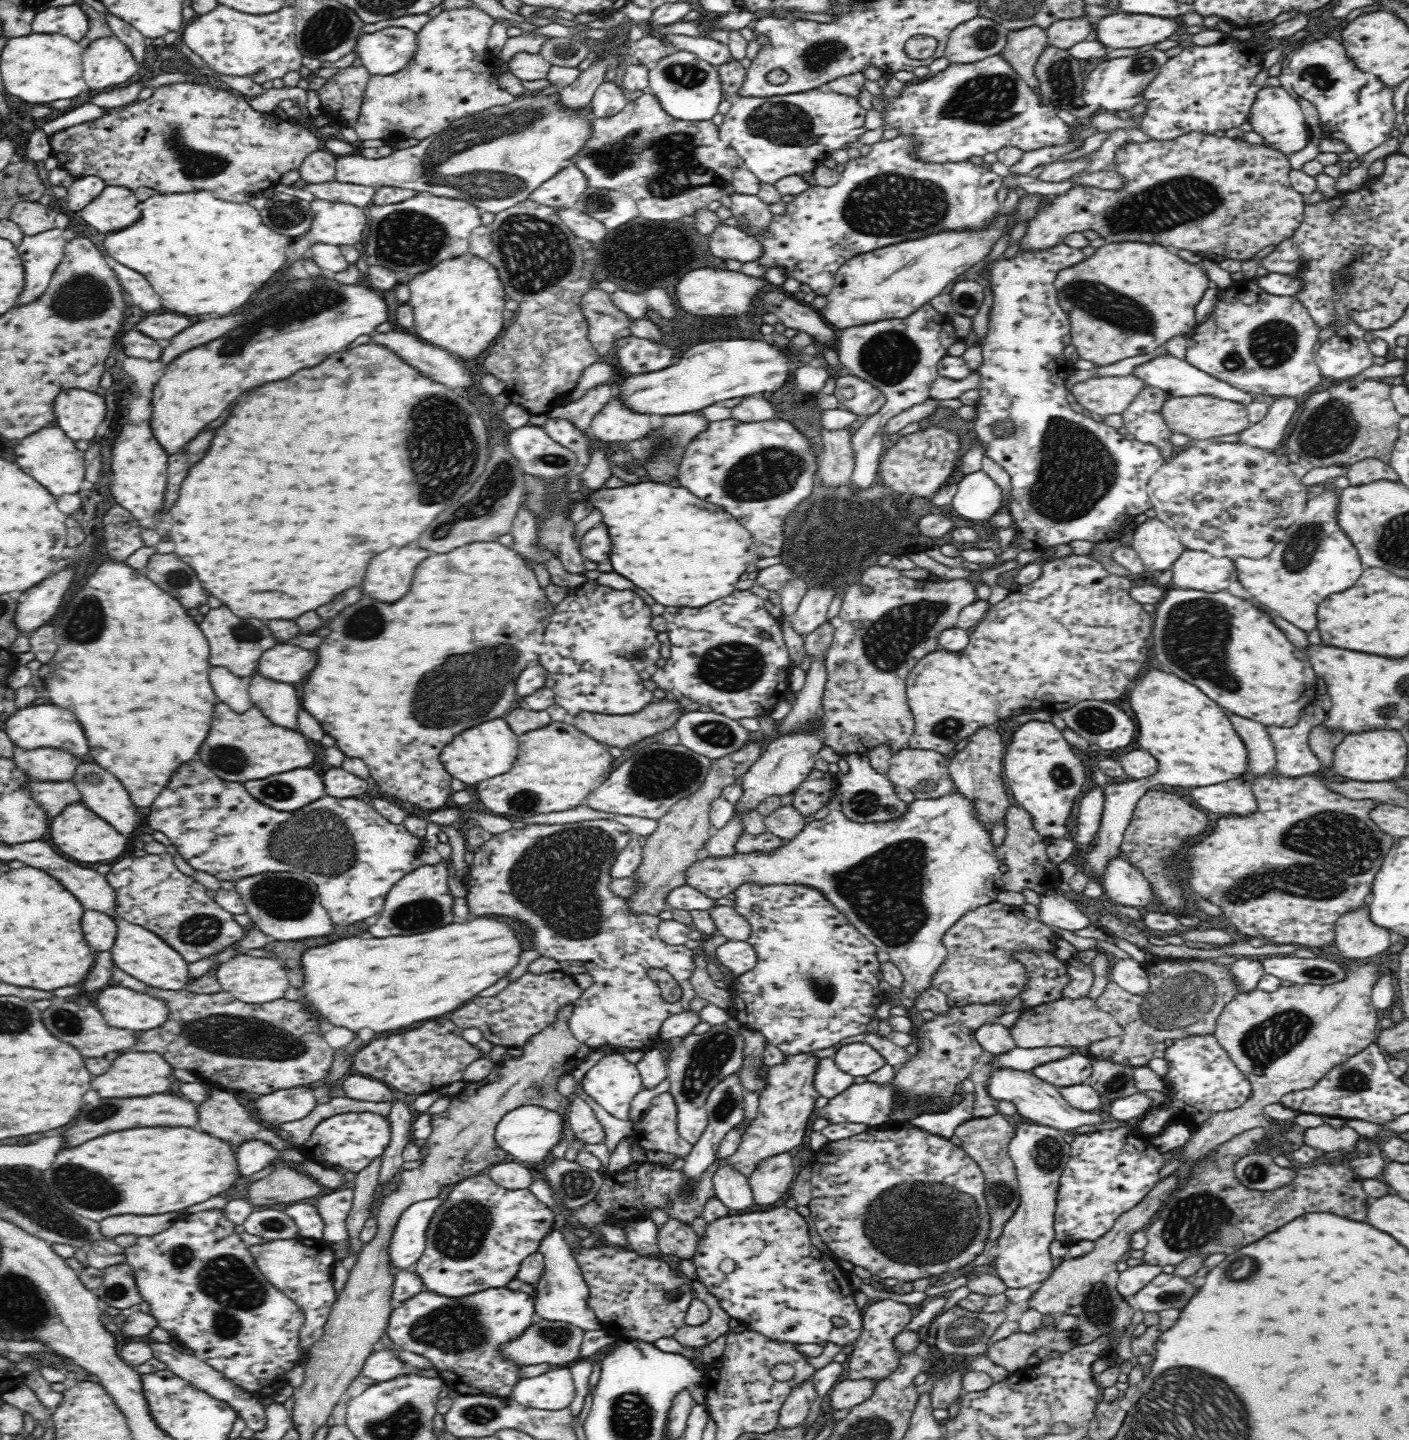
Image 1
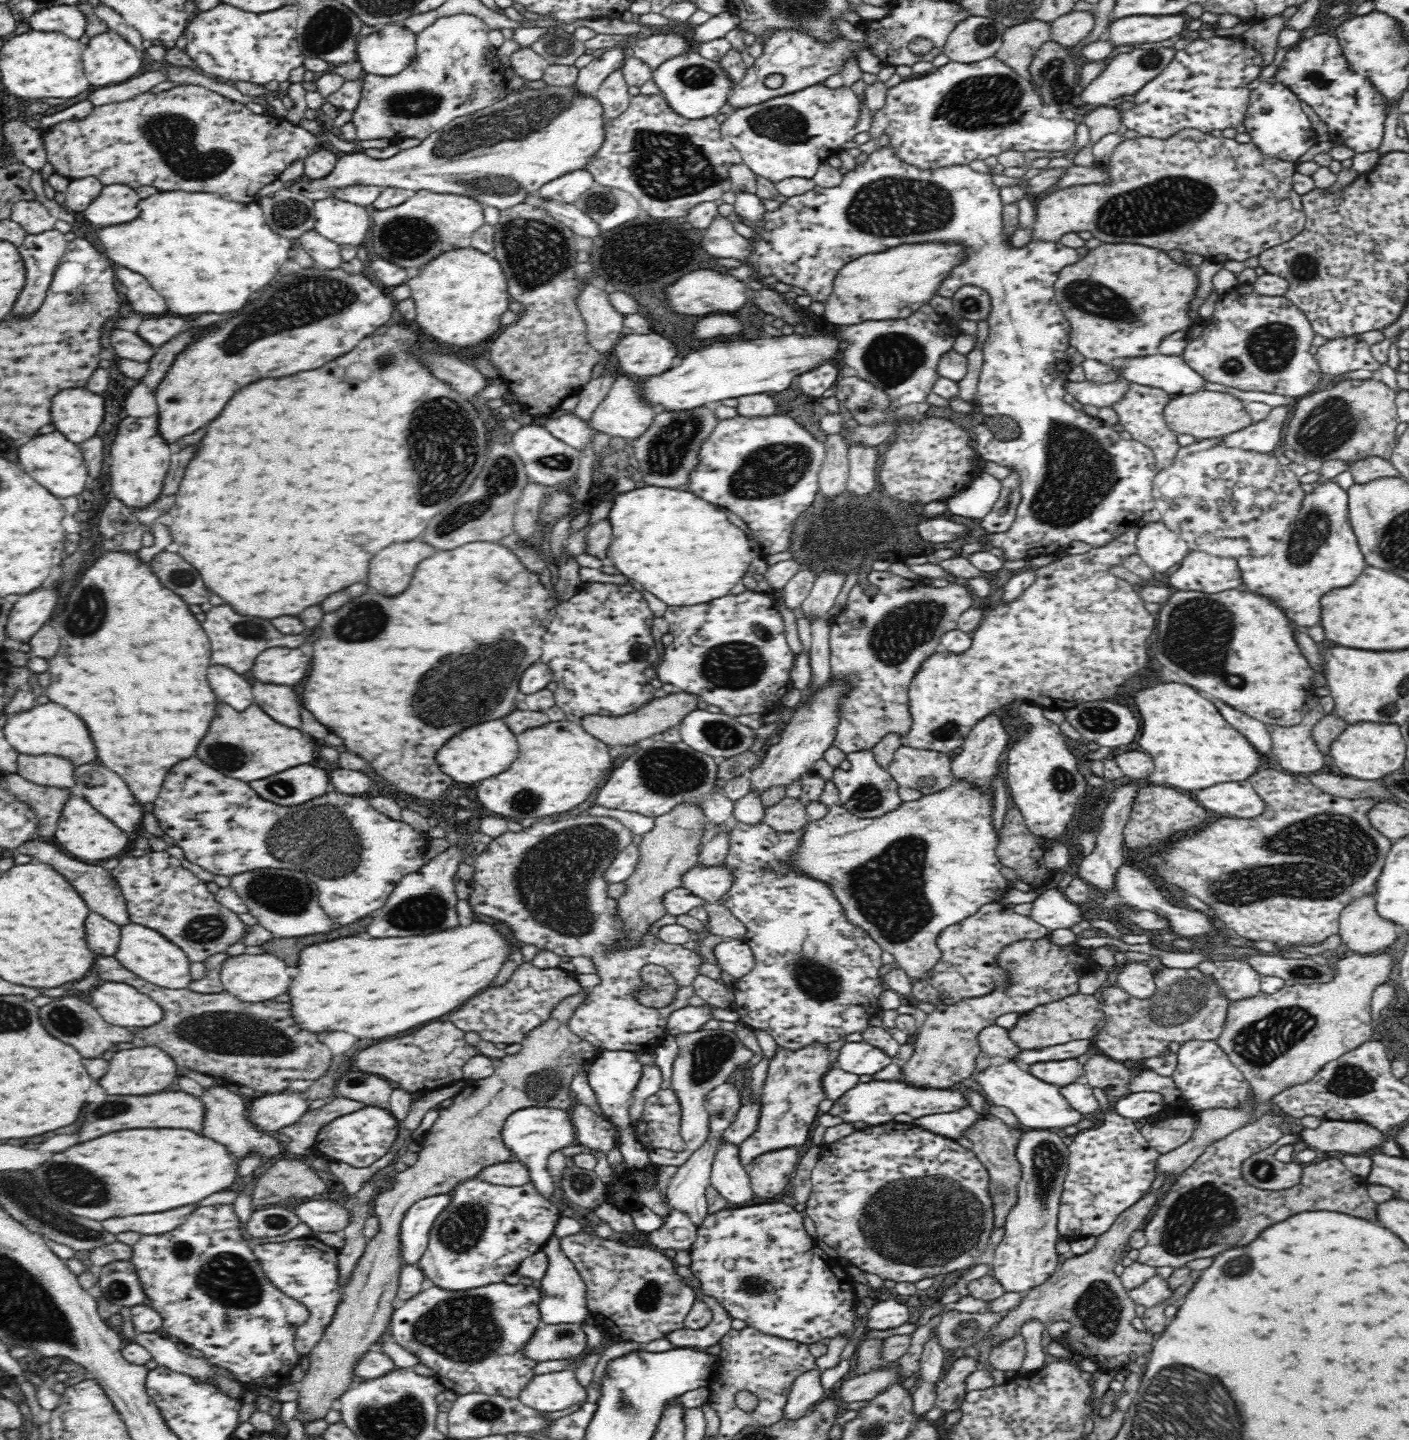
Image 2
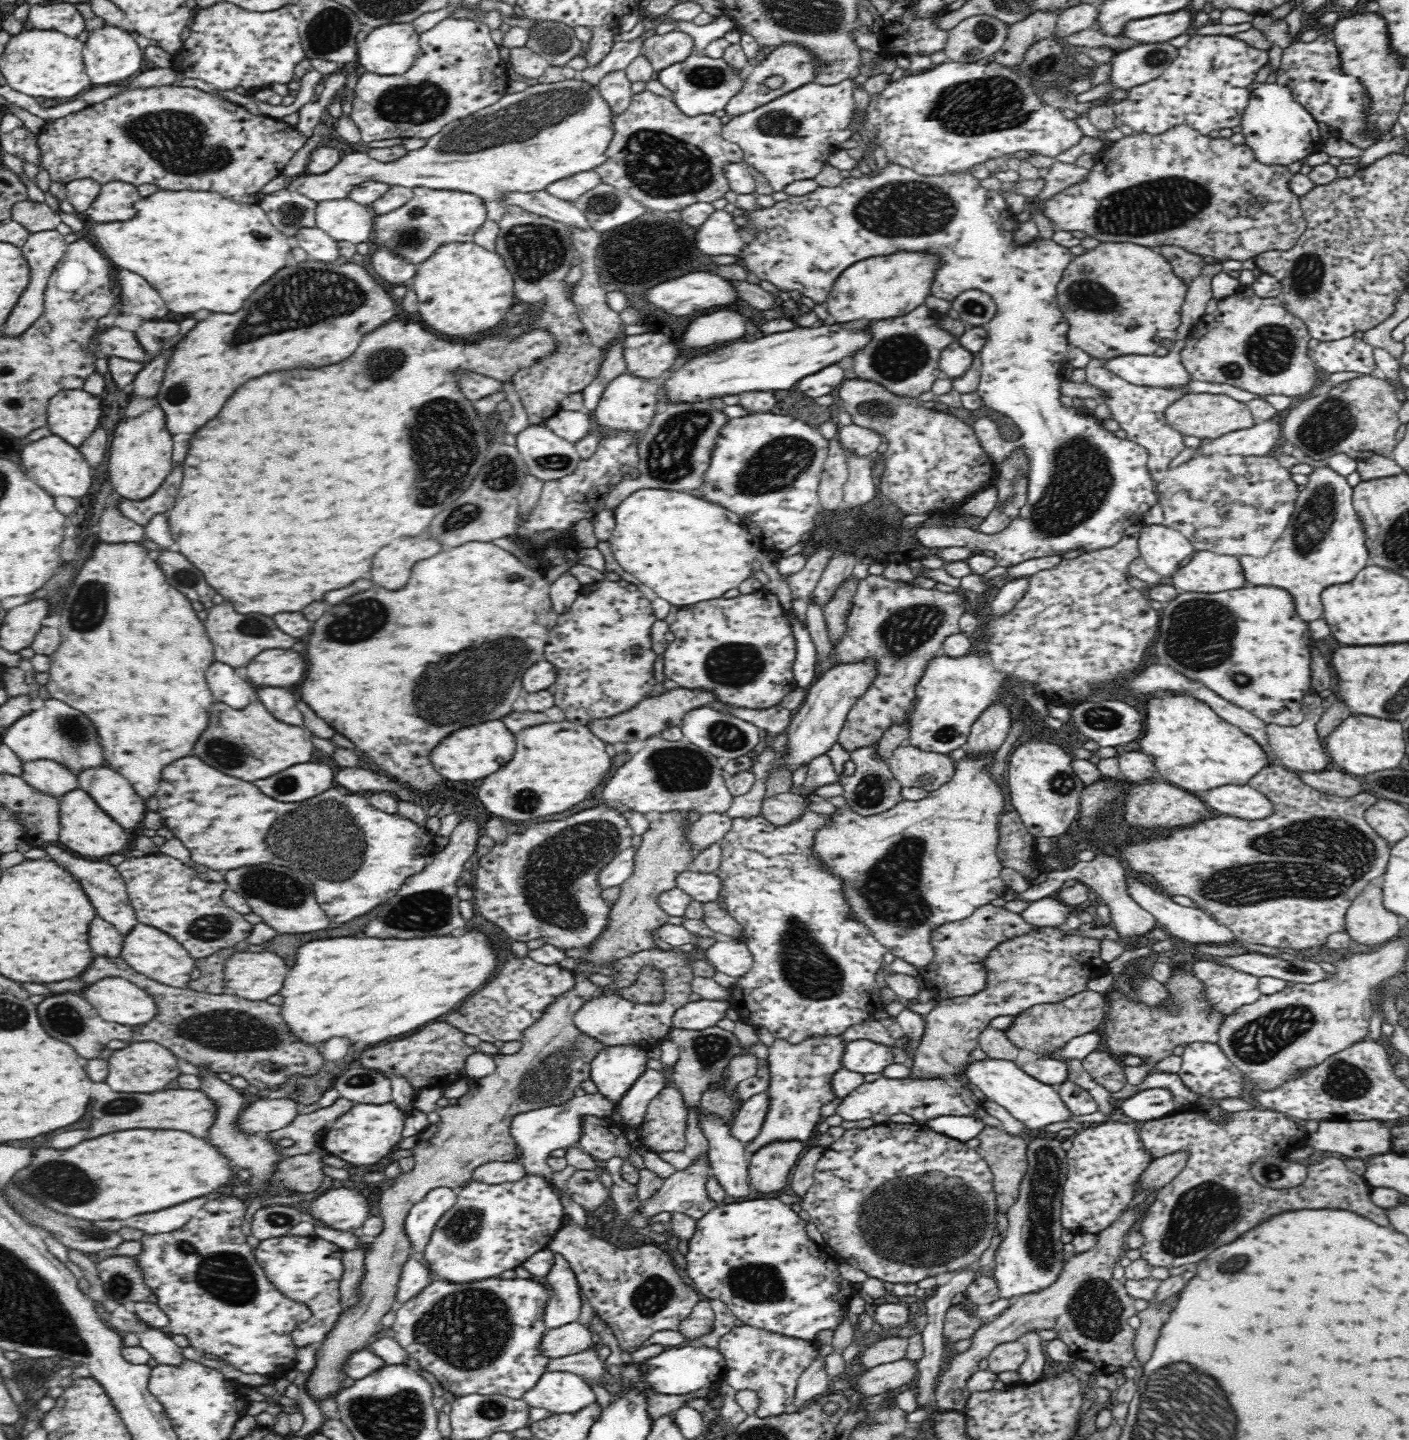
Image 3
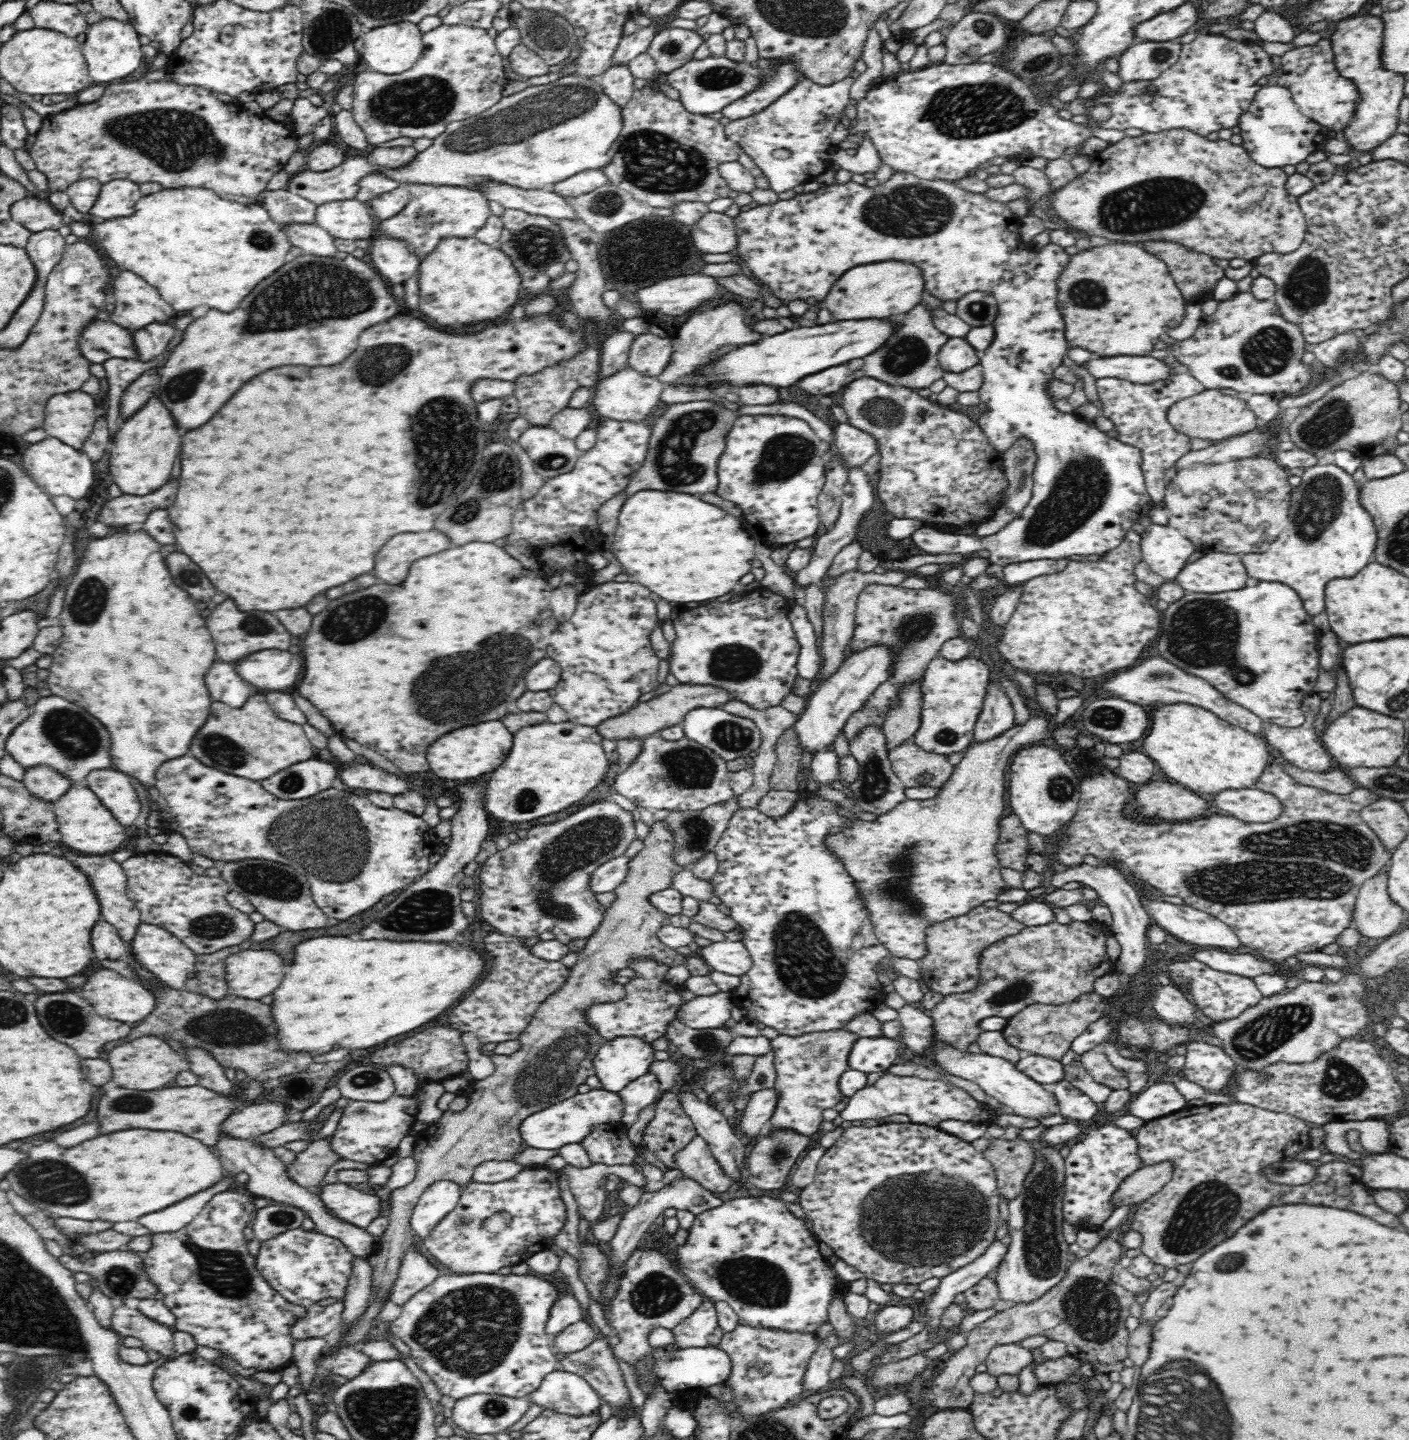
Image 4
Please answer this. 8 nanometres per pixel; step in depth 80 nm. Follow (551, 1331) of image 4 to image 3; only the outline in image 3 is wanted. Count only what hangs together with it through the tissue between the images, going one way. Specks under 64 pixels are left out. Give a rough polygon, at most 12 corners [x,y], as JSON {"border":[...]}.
{"border":[[554,1253],[547,1330],[580,1318],[579,1282],[565,1256]]}

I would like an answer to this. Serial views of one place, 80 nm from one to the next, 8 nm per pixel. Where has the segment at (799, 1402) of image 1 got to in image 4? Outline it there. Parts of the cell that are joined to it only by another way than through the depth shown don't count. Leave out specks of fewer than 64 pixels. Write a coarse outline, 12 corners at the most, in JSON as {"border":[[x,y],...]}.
{"border":[[837,1330],[819,1340],[804,1375],[803,1395],[832,1385],[828,1372],[842,1344]]}

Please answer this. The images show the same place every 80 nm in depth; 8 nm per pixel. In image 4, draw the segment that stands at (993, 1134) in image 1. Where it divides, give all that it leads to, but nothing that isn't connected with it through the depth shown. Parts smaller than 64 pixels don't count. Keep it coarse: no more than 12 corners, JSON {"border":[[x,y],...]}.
{"border":[[992,1139],[983,1153],[1001,1198],[1012,1200],[1034,1166],[1029,1142]]}

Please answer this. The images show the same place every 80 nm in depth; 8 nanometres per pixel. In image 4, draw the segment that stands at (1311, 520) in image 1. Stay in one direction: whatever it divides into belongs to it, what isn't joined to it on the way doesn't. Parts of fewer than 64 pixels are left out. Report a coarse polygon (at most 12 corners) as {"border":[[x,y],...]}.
{"border":[[1335,464],[1305,468],[1287,526],[1250,578],[1282,582],[1310,616],[1326,586],[1374,560],[1361,486]]}

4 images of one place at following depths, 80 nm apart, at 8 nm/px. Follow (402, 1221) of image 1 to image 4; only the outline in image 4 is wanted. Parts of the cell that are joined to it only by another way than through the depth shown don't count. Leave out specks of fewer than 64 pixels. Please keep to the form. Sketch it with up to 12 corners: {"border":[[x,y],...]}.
{"border":[[445,1178],[424,1190],[411,1216],[417,1240],[456,1208],[460,1185]]}

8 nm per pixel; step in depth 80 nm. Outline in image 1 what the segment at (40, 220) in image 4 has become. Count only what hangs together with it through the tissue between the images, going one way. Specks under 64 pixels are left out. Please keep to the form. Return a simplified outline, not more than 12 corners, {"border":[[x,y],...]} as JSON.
{"border":[[19,202],[11,210],[25,236],[56,228],[48,206]]}

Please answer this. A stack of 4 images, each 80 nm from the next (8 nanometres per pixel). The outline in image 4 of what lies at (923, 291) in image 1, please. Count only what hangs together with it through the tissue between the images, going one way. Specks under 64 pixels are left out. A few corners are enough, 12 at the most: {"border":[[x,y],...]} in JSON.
{"border":[[920,268],[847,270],[824,297],[832,320],[903,317],[922,300]]}

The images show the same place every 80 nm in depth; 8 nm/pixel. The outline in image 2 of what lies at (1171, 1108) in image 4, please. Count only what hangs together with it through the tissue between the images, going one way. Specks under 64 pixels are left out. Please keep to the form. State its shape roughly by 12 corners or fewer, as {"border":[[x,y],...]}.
{"border":[[1135,1092],[1114,1110],[1135,1120],[1156,1116],[1169,1103],[1159,1092]]}

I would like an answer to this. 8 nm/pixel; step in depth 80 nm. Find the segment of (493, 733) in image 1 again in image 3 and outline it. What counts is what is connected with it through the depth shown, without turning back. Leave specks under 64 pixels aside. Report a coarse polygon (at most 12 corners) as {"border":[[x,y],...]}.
{"border":[[502,720],[454,732],[428,758],[446,781],[487,777],[516,748]]}

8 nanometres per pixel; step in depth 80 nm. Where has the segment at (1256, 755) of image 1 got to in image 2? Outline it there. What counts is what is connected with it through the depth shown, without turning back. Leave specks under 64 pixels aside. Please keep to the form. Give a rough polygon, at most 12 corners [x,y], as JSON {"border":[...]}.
{"border":[[1216,698],[1222,717],[1241,732],[1258,752],[1270,754],[1266,724],[1234,710]]}

